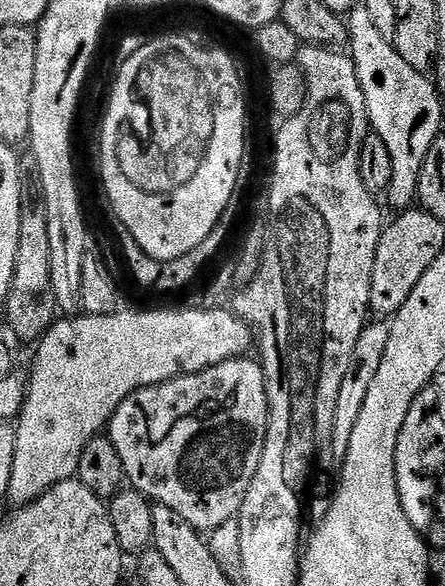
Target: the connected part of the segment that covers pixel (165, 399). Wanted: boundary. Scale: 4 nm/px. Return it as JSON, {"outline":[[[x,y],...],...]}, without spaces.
{"outline":[[[235,359],[225,361],[211,369],[205,369],[199,373],[193,373],[187,377],[177,377],[171,381],[165,381],[159,385],[149,385],[143,389],[137,389],[134,394],[124,399],[120,407],[114,413],[108,426],[110,442],[116,447],[116,451],[122,460],[122,470],[126,473],[127,482],[139,493],[149,497],[154,505],[163,505],[171,508],[189,523],[191,527],[203,535],[210,535],[213,529],[222,529],[226,524],[233,522],[238,516],[242,501],[246,498],[248,487],[256,475],[256,467],[260,467],[260,459],[264,455],[264,443],[266,442],[266,428],[270,422],[270,408],[268,407],[268,395],[266,394],[266,376],[261,364],[257,360]]]}

